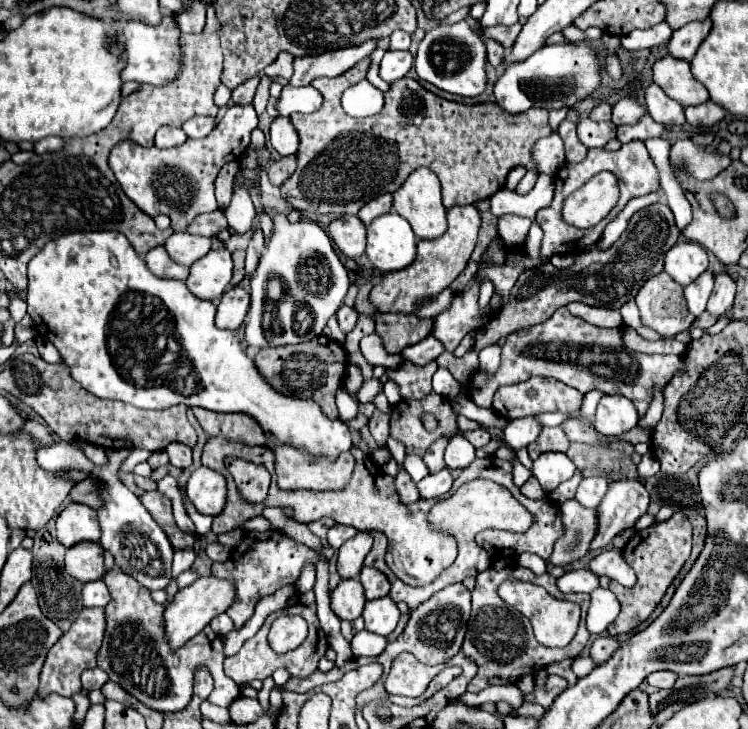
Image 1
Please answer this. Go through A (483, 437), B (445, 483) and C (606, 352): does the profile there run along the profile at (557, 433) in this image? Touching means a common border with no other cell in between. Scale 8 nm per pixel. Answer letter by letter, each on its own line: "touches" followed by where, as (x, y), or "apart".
A: apart
B: apart
C: apart

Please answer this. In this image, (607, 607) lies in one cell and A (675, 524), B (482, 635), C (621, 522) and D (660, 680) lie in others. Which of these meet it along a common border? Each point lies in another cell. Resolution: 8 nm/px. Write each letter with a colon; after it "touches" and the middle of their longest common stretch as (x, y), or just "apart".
A: touches (620, 608)
B: touches (586, 625)
C: apart
D: apart

